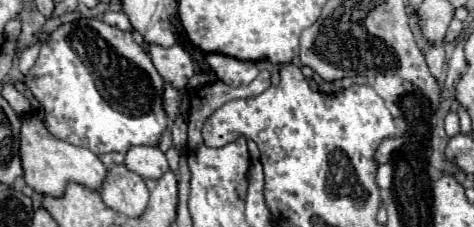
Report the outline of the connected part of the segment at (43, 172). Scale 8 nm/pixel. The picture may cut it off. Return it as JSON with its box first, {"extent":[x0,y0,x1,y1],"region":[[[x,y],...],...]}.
{"extent":[20,117,108,197],"region":[[[28,117],[22,123],[20,159],[24,167],[26,185],[32,187],[36,193],[50,195],[50,197],[62,197],[68,183],[80,183],[92,191],[100,191],[104,177],[108,175],[108,169],[104,167],[98,155],[94,155],[86,147],[74,147],[66,141],[58,141],[48,133],[46,125],[36,117]]]}

